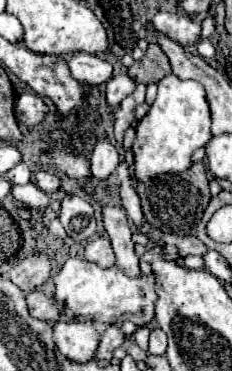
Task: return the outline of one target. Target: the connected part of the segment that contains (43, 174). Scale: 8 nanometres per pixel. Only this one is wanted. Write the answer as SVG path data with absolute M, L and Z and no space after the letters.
M37 170L35 172L35 186L41 188L41 190L45 190L47 194L51 194L51 192L59 190L61 180L53 172L49 172L49 170Z

